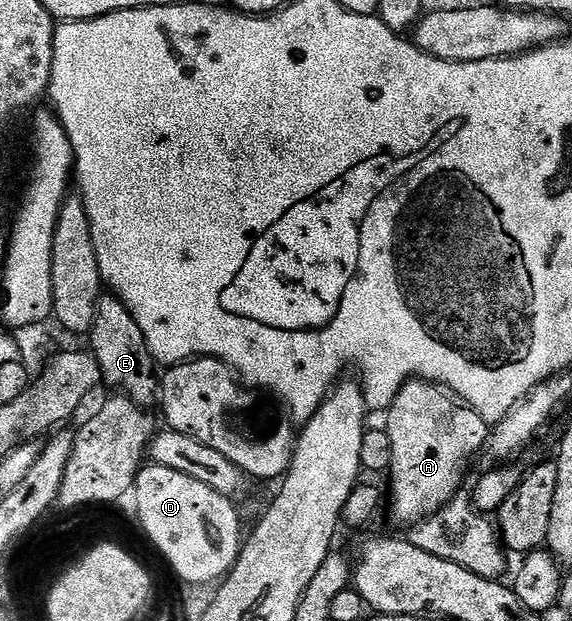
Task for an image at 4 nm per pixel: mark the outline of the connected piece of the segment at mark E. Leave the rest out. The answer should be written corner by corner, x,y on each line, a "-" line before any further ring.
104,294
96,311
96,321
90,333
90,351
100,367
100,379
117,393
129,396
139,408
151,409
157,403
161,377
156,376
158,365
146,346
146,338
138,322
126,310
115,294

